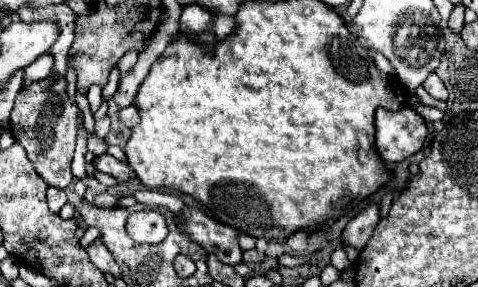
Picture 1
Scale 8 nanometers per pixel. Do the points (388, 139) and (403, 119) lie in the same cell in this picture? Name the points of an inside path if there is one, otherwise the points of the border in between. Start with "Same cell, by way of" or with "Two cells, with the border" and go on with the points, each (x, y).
Same cell, by way of (391, 124)

